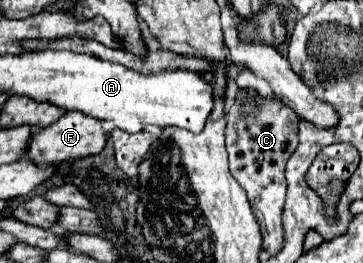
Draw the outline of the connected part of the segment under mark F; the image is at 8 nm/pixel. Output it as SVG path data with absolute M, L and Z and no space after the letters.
M66 112L54 124L40 128L38 132L32 132L24 156L32 164L36 164L40 168L48 168L52 164L60 164L66 160L94 156L94 154L102 152L104 144L106 144L106 134L102 132L102 126L98 120L92 120L90 116L84 116L82 112Z

